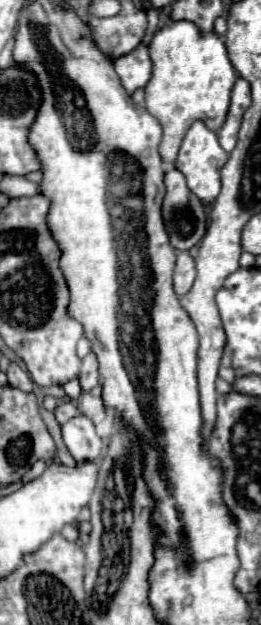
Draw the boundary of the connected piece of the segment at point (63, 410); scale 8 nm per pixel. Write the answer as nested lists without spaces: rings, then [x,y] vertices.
[[[64,403],[64,405],[58,405],[56,409],[54,409],[54,417],[56,417],[56,421],[62,425],[62,423],[66,423],[70,417],[74,417],[76,415],[76,407],[74,405],[70,405],[70,403]]]

